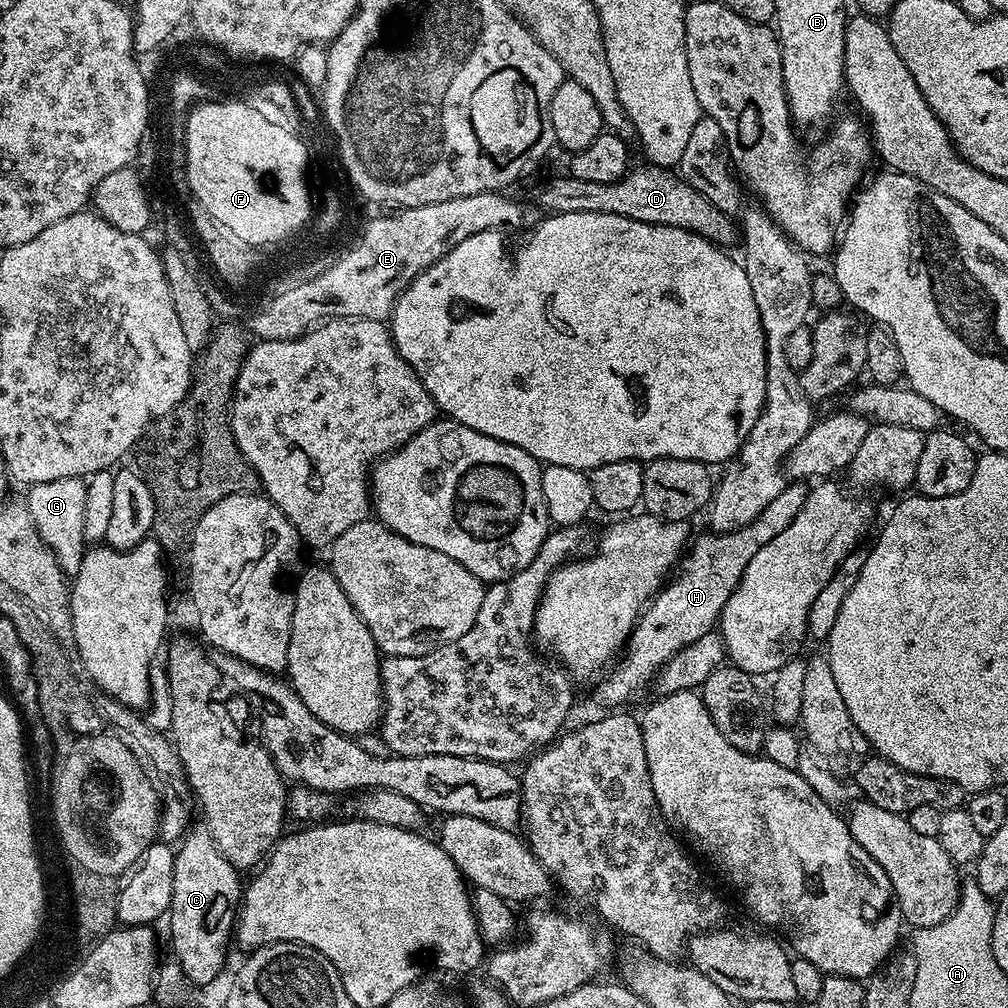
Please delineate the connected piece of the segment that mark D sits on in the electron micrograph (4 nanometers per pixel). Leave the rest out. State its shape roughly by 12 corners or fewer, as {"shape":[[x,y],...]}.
{"shape":[[675,171],[614,182],[556,174],[536,192],[548,214],[602,212],[686,228],[717,246],[738,224]]}

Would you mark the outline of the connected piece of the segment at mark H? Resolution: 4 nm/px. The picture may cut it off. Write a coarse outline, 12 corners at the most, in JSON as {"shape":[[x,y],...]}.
{"shape":[[785,483],[754,522],[691,541],[599,681],[627,705],[717,627],[750,558],[798,518]]}

